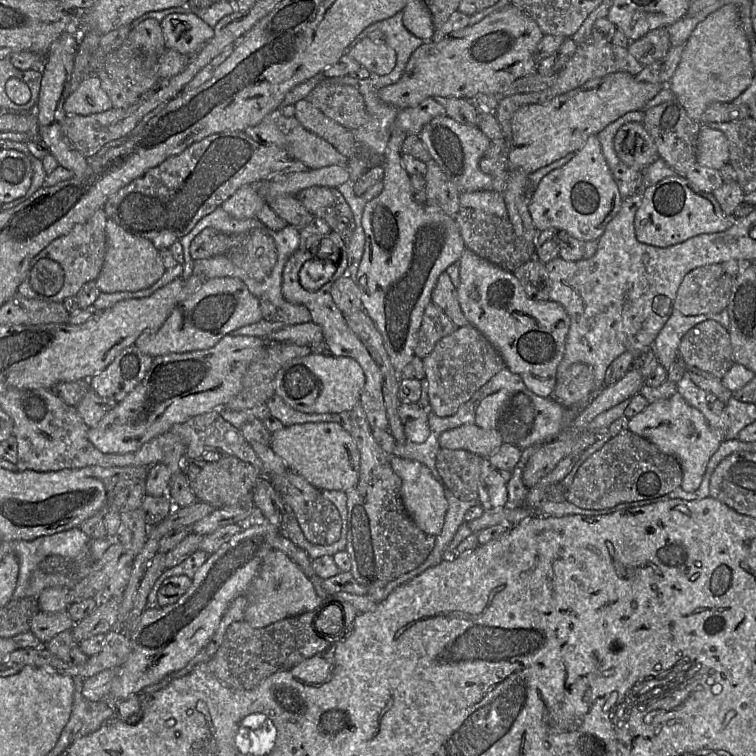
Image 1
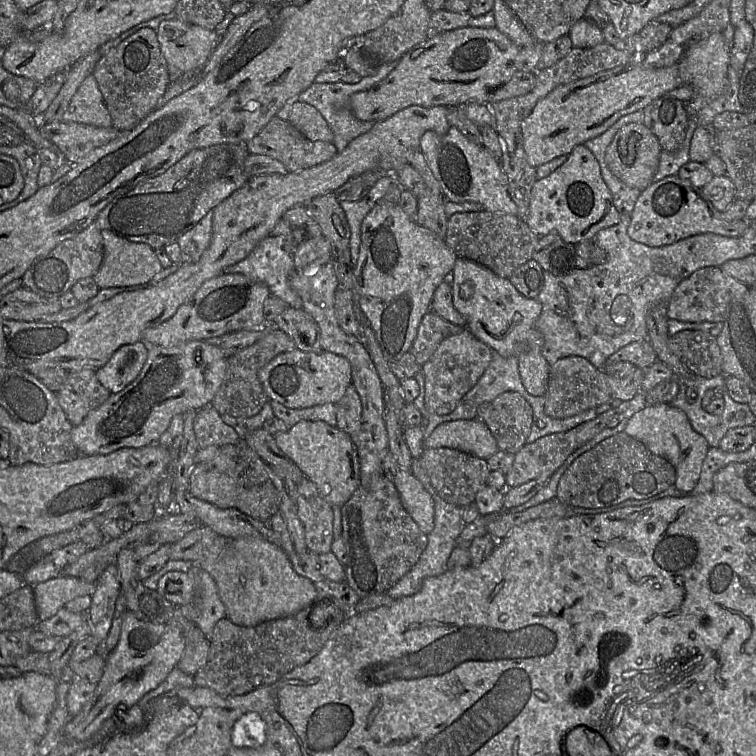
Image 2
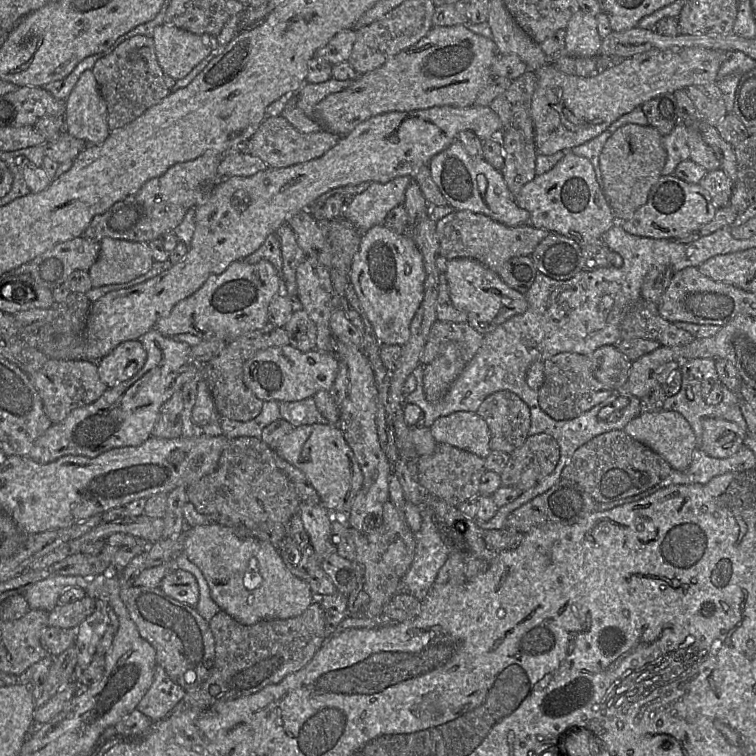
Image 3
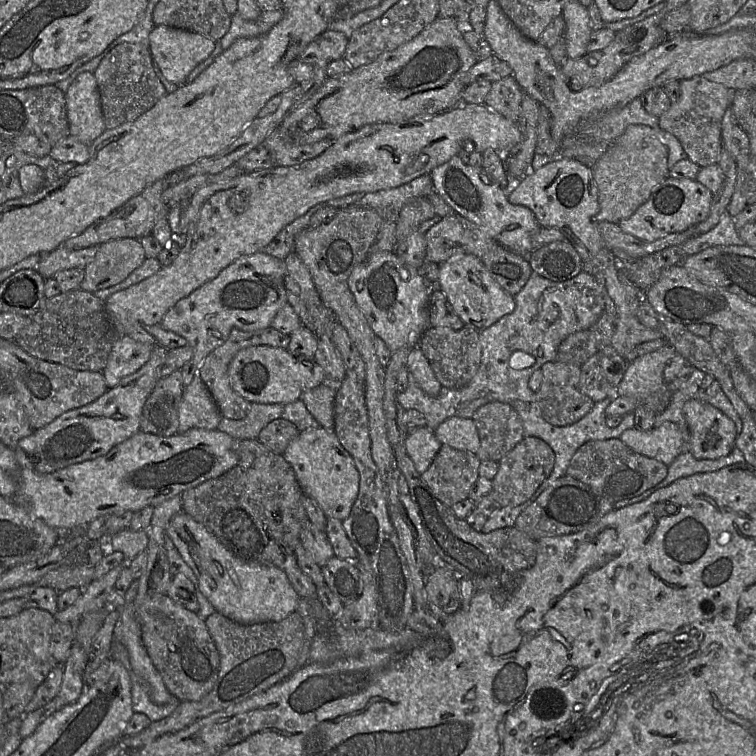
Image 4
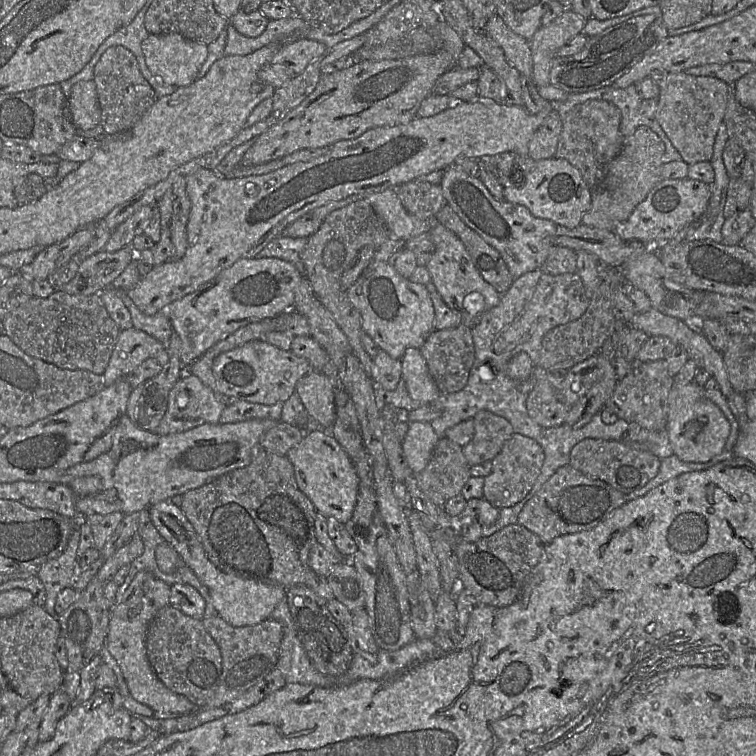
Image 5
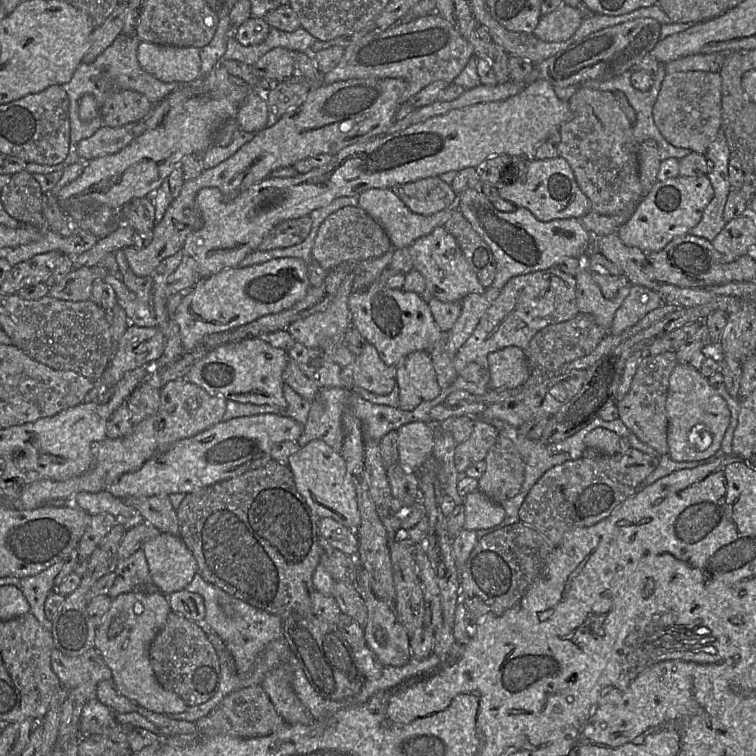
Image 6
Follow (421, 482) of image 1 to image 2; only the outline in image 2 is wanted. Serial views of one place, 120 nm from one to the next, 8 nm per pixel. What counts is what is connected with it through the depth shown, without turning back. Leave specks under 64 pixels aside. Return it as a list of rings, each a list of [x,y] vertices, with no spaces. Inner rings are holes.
[[[399,469],[393,480],[407,513],[428,535],[434,529],[434,499],[411,471]]]

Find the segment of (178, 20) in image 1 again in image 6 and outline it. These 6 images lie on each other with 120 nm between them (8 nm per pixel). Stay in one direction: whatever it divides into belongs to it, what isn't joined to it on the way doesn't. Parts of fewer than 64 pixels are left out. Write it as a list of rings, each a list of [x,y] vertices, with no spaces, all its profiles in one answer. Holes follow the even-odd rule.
[[[140,41],[137,56],[141,67],[163,82],[190,82],[201,77],[198,47]]]

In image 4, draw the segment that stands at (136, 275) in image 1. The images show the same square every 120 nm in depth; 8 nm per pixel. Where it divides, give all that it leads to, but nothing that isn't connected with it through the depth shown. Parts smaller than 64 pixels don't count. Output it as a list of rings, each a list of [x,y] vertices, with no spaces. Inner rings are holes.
[[[121,238],[101,244],[94,259],[85,267],[85,276],[80,290],[94,293],[124,281],[134,270],[146,260],[144,248],[138,239]]]

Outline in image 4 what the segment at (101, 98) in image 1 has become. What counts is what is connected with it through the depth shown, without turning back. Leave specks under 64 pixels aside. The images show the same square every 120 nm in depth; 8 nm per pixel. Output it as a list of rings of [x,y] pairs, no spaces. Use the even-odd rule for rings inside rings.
[[[84,72],[65,93],[69,135],[89,145],[107,128],[93,72]]]

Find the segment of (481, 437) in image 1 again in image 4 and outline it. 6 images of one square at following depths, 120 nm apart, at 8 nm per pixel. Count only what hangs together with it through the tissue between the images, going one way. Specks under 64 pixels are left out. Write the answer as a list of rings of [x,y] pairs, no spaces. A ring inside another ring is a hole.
[[[447,418],[438,425],[434,434],[441,444],[457,450],[476,453],[480,448],[478,430],[472,418]]]

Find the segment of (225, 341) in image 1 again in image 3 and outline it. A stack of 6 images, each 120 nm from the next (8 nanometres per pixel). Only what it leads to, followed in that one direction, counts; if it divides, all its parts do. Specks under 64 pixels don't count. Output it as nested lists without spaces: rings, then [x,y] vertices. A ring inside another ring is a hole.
[[[154,328],[138,339],[147,352],[143,368],[130,380],[107,391],[95,402],[71,411],[61,422],[52,424],[33,444],[28,457],[33,461],[45,464],[63,456],[79,455],[94,458],[114,448],[138,446],[152,436],[152,431],[159,418],[163,404],[171,396],[181,390],[189,380],[202,379],[202,366],[191,358],[191,346],[188,343],[176,341],[163,336]]]

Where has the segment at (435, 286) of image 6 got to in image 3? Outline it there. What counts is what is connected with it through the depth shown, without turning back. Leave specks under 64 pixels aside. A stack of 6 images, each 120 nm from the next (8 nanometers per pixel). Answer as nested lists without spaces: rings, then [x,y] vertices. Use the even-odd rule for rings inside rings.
[[[471,258],[448,260],[445,279],[453,305],[464,311],[468,323],[480,334],[485,335],[509,318],[523,314],[528,309],[525,295],[509,287],[497,273]]]

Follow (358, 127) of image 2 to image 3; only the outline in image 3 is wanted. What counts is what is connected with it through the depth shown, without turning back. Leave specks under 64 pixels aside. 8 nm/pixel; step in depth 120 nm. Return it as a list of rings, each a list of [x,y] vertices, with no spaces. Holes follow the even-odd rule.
[[[329,79],[323,83],[305,83],[297,93],[296,105],[308,116],[313,117],[316,105],[330,94],[340,92],[354,83],[354,80]]]

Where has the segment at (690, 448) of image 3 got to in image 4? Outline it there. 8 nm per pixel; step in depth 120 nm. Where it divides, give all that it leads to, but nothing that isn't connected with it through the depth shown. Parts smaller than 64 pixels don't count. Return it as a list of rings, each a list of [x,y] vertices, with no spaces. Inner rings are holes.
[[[670,421],[650,430],[635,427],[626,429],[619,439],[634,451],[666,465],[671,464],[683,450],[687,450],[680,428]]]

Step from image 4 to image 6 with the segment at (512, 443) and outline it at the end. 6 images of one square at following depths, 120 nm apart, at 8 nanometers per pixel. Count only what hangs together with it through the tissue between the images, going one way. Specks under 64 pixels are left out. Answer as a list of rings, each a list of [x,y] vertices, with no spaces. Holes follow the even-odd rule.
[[[475,419],[471,436],[456,445],[454,464],[457,471],[462,475],[470,466],[483,461],[496,443],[499,434],[499,431],[493,425],[481,419]]]

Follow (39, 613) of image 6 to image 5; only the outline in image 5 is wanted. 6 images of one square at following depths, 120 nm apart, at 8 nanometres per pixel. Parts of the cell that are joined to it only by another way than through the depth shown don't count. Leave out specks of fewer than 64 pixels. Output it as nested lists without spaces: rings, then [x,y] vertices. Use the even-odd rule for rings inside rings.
[[[81,516],[73,518],[75,527],[70,535],[63,553],[41,566],[37,577],[41,580],[46,591],[46,601],[43,608],[52,616],[57,616],[54,605],[58,594],[72,585],[79,568],[77,549],[80,540]]]

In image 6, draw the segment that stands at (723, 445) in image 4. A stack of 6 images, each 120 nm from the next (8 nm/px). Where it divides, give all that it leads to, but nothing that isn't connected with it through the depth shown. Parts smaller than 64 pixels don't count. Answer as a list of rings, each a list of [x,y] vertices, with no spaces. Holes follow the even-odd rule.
[[[677,363],[669,378],[669,389],[666,400],[668,421],[668,456],[676,462],[699,461],[715,455],[730,424],[731,414],[725,400],[717,393],[708,379],[690,365]]]

